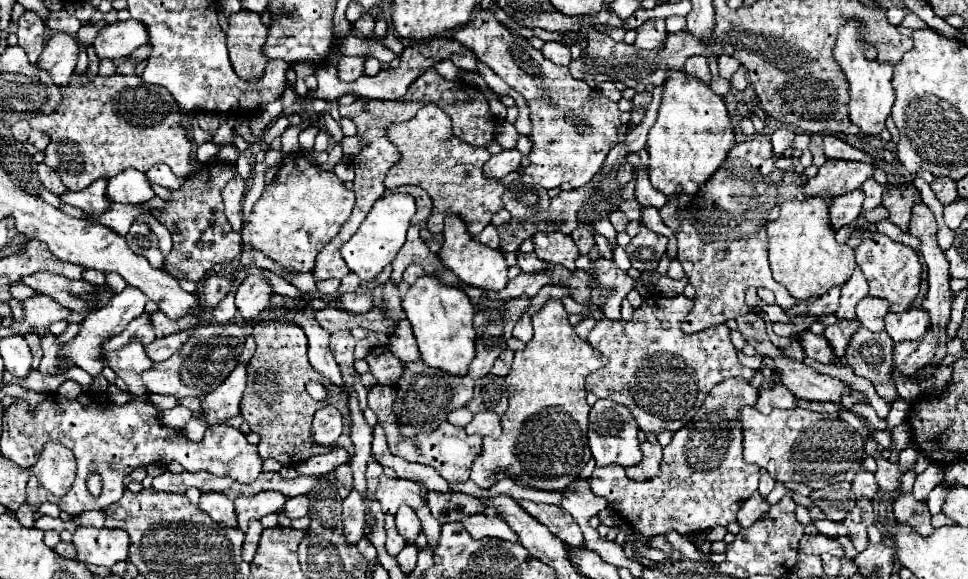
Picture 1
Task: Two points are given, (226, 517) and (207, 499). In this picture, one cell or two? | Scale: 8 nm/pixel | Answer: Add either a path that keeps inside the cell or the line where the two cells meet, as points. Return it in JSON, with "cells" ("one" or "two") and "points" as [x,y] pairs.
{"cells":"one","points":[[220,504]]}

